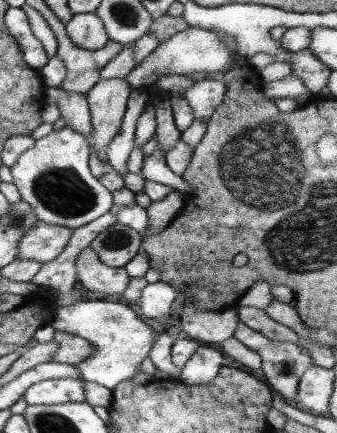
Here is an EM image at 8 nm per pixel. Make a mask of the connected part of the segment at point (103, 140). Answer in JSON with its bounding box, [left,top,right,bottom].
[85,78,132,169]

